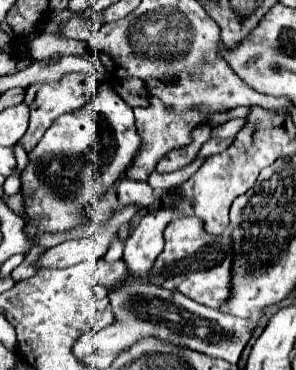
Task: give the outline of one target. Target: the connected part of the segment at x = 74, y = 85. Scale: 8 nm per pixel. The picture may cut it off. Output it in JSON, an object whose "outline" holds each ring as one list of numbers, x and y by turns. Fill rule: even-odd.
{"outline":[[67,73,67,77,61,77,59,81,53,81,53,83,37,83,33,85,31,89,27,89,27,95,33,93,31,101,25,99,31,107,31,119,29,119,29,129,27,133,23,135,23,139,19,141,25,151,29,153,35,143,39,143,39,139,43,137,45,129,63,113,69,113,69,111,75,111,79,107,83,107,87,103,87,99,93,95,93,89,95,89,95,79,93,77,85,77,83,73]]}

